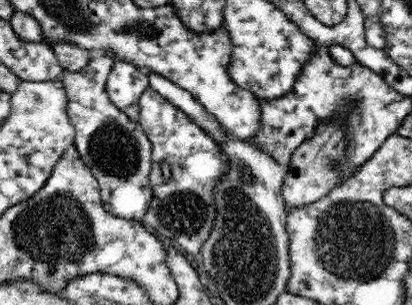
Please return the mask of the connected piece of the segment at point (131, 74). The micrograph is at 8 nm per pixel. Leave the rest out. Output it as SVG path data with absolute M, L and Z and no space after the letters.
M115 60L108 75L107 92L112 104L123 111L130 105L139 104L142 97L150 93L149 76L145 70L137 68L134 64Z

